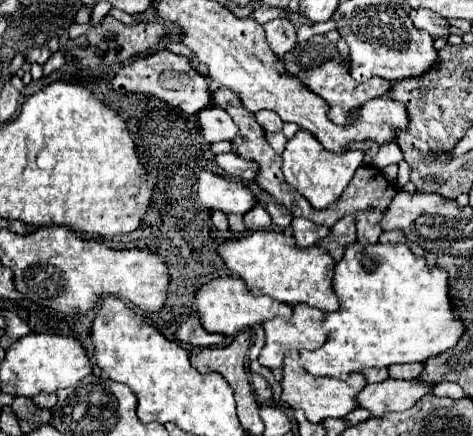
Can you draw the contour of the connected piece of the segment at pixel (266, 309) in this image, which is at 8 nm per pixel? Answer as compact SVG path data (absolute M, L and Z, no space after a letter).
M218 277L214 281L200 285L194 295L194 311L196 311L202 327L208 333L220 333L220 335L236 335L238 331L242 331L248 325L256 325L266 319L274 319L278 315L286 317L286 319L292 315L292 307L286 303L274 301L272 297L254 297L246 289L246 283L238 277L236 279L234 277Z

